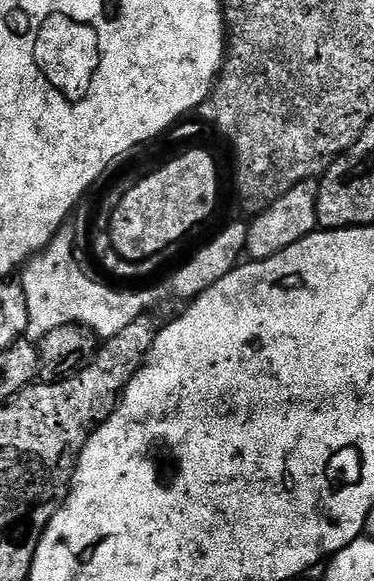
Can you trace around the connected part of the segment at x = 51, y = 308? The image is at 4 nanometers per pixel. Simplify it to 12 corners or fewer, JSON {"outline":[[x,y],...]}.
{"outline":[[58,230],[20,283],[34,340],[73,322],[99,339],[143,317],[148,288],[93,282]]}

